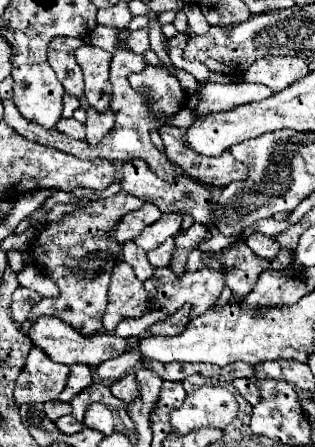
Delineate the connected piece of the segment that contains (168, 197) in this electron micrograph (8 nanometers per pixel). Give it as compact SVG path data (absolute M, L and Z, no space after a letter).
M128 160L122 166L120 172L120 188L132 196L142 198L144 202L156 204L162 212L180 212L180 214L190 214L194 216L196 222L208 222L212 220L212 204L210 204L210 192L204 184L188 178L188 176L178 176L174 182L164 182L156 174L150 172L148 164L144 160Z

